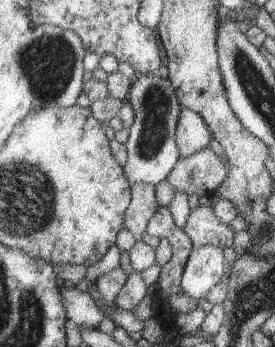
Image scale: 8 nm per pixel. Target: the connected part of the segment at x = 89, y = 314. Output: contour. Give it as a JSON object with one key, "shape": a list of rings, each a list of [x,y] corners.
{"shape":[[[62,285],[63,304],[67,309],[67,318],[79,328],[98,328],[107,318],[97,301],[87,289],[78,290],[73,285]]]}

